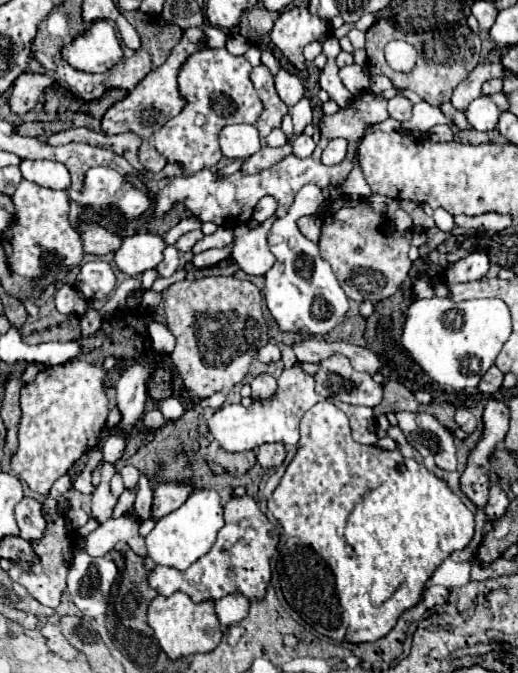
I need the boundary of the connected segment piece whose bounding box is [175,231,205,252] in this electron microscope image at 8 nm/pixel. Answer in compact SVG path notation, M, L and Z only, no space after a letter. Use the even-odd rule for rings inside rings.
M189 231L189 233L185 233L185 235L175 243L175 247L177 247L179 251L191 251L193 245L195 245L199 239L203 239L203 237L205 237L205 235L203 235L201 231Z

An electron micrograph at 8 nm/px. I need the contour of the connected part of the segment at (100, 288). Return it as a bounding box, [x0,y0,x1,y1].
[75,261,115,301]

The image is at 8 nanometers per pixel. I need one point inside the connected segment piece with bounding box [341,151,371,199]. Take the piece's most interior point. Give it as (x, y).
(355, 187)

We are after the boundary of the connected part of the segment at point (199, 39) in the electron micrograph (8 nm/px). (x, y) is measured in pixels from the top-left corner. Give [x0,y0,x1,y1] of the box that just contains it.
[101,29,205,173]

